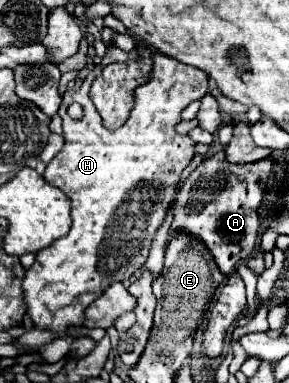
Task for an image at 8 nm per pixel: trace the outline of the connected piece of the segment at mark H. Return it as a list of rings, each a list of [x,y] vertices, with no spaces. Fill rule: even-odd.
[[[111,46],[101,64],[97,64],[89,76],[83,80],[79,90],[67,90],[63,96],[63,104],[59,108],[59,116],[63,118],[63,148],[55,154],[55,158],[45,168],[45,180],[55,188],[63,190],[71,198],[71,230],[67,236],[59,238],[45,250],[37,252],[33,266],[27,270],[23,280],[27,312],[31,320],[41,330],[51,332],[67,332],[69,326],[81,326],[85,308],[95,302],[113,282],[125,280],[125,272],[133,272],[147,262],[151,242],[155,240],[155,232],[161,228],[167,208],[175,198],[175,186],[181,180],[181,172],[195,156],[195,142],[189,136],[181,136],[175,132],[177,122],[181,122],[181,110],[189,106],[193,100],[199,100],[207,94],[209,76],[199,68],[187,66],[163,54],[155,54],[155,66],[151,72],[151,80],[137,88],[137,102],[131,112],[131,118],[117,130],[107,130],[103,126],[99,112],[95,110],[89,88],[93,78],[111,62],[127,60],[129,54],[117,46]],[[79,102],[83,106],[83,118],[73,120],[67,114],[67,108]]]

